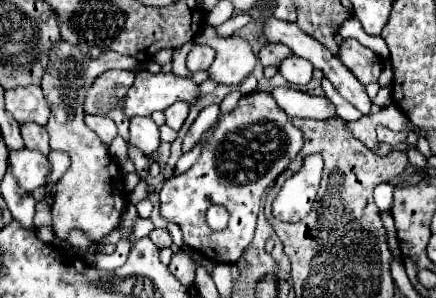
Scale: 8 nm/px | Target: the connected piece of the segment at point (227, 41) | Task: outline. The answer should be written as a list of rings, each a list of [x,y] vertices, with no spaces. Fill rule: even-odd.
[[[206,25],[194,38],[196,44],[210,45],[216,51],[216,59],[210,67],[210,79],[224,85],[240,85],[254,69],[256,55],[246,39],[230,35],[222,37],[214,27]]]

